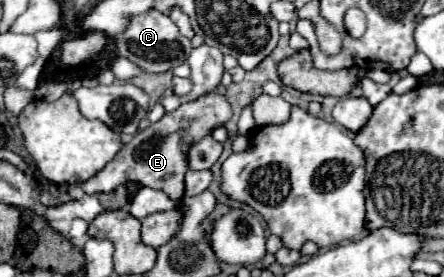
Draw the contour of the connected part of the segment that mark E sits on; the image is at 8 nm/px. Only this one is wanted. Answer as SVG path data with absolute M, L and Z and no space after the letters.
M206 94L194 102L182 104L174 112L164 114L164 118L146 130L134 134L134 138L122 146L114 160L94 178L84 184L78 184L88 194L112 192L116 186L126 181L144 184L161 190L172 200L184 200L184 174L188 172L188 144L200 140L200 136L212 134L214 128L226 124L232 118L232 108L222 94Z

